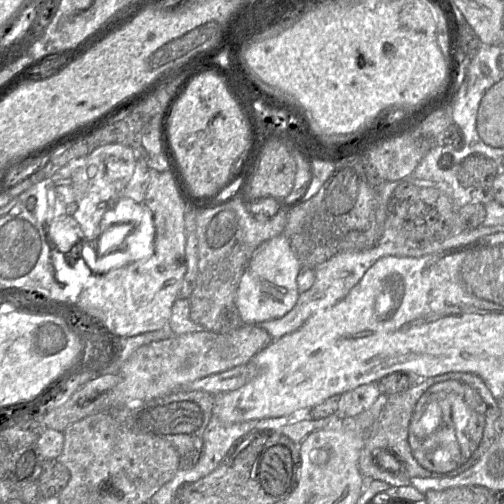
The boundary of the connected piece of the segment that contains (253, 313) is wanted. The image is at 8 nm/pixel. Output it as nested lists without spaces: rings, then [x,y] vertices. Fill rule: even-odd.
[[[283,233],[262,243],[242,275],[235,296],[235,304],[243,323],[257,324],[287,314],[299,297],[297,276],[300,270],[301,264]]]

